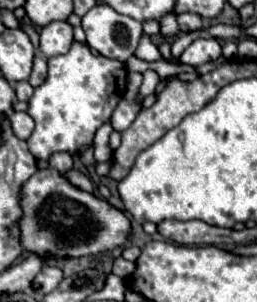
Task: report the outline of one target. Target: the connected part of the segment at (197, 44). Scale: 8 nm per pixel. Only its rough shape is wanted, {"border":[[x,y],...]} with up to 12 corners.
{"border":[[209,38],[195,40],[179,56],[183,64],[201,66],[217,60],[221,46]]}

